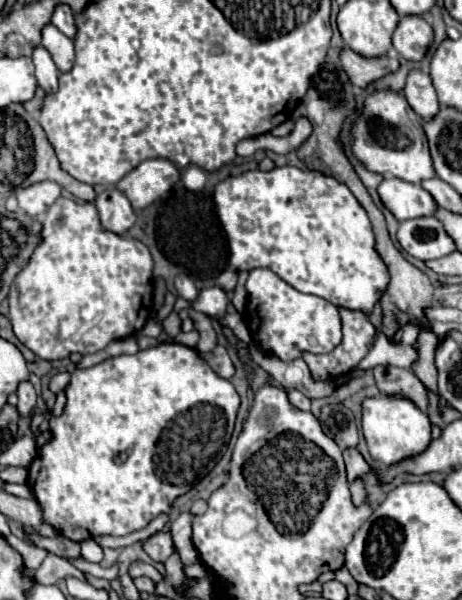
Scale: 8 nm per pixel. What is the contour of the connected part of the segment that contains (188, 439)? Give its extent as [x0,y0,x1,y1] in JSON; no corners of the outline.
[27,342,239,542]

